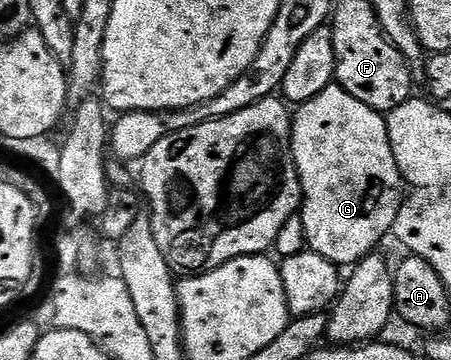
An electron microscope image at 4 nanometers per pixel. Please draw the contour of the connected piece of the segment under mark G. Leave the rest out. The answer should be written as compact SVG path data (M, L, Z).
M338 84L327 86L319 95L315 95L307 102L302 103L302 105L294 111L291 119L291 156L295 159L295 167L299 173L299 183L303 185L301 217L303 219L303 227L305 228L305 236L307 237L307 246L315 254L325 256L325 260L329 260L337 267L351 268L355 266L356 263L362 261L368 254L372 253L372 251L378 247L375 245L377 245L386 234L388 237L388 235L394 231L397 212L403 207L405 183L403 181L403 173L397 168L397 160L393 156L393 148L389 144L386 117L384 117L380 111L361 104L361 100L357 100L352 94L345 92L342 86Z

